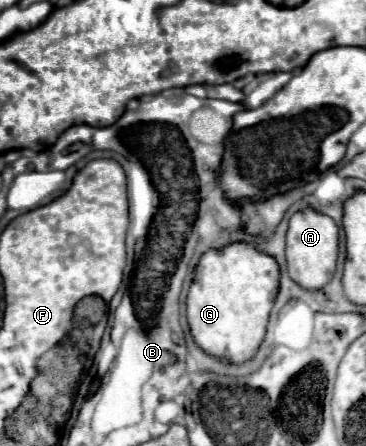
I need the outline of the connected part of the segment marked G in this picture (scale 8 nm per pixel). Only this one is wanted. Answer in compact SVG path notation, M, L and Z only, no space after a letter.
M237 242L221 250L205 252L193 272L193 284L187 296L187 320L195 344L209 356L215 356L227 364L243 364L251 360L265 338L269 312L275 304L277 292L279 292L279 266L275 258L259 252L251 244Z

